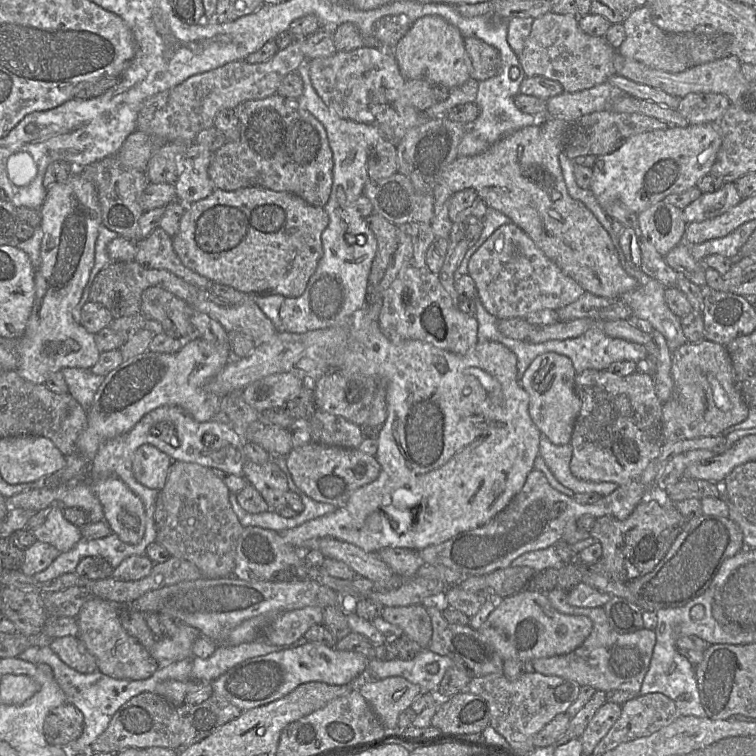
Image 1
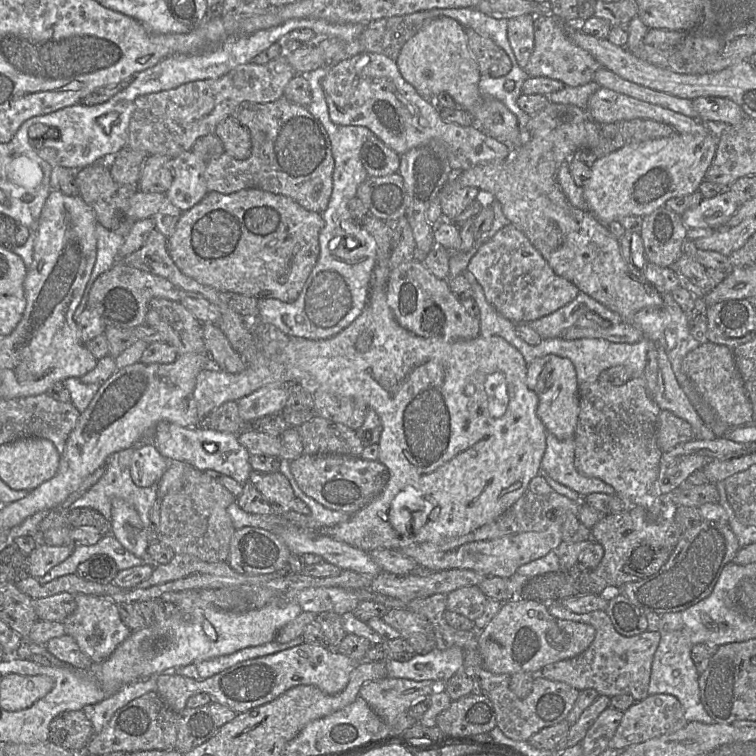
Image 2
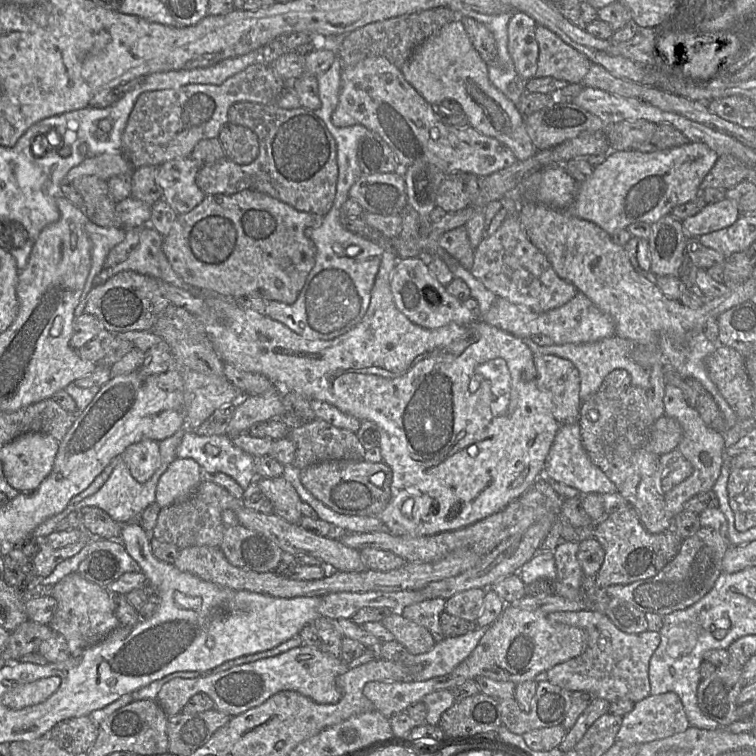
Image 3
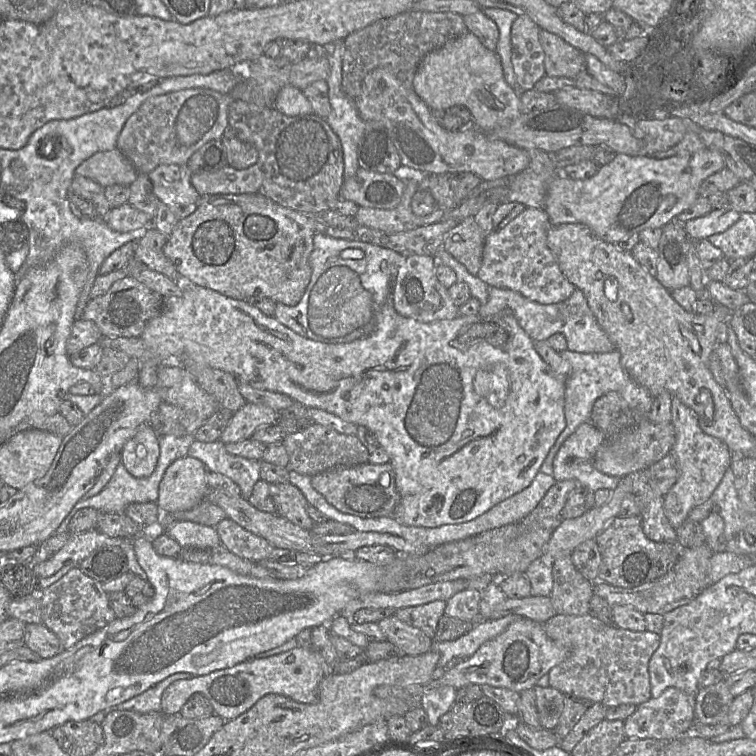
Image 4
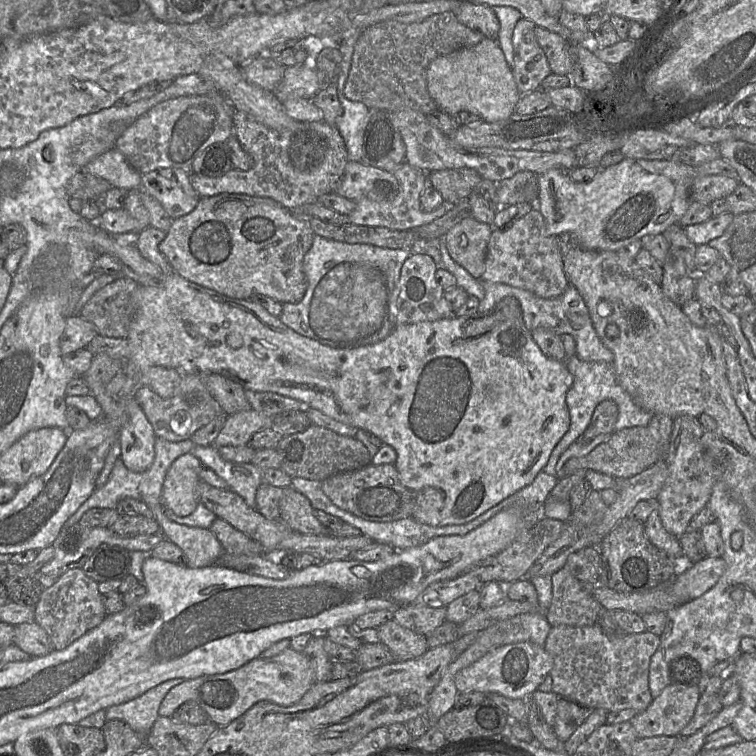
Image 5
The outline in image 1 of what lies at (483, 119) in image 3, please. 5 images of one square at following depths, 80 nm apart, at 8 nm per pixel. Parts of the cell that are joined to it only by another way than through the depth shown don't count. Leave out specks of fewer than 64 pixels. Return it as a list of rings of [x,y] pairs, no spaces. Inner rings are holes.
[[[441,16],[418,19],[394,48],[394,57],[406,80],[424,80],[431,85],[440,83],[451,89],[471,78],[464,38],[458,28]]]

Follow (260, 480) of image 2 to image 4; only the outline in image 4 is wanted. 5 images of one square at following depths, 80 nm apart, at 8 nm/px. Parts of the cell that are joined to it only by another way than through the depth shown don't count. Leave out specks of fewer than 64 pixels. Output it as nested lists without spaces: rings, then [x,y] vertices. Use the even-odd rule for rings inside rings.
[[[290,482],[269,484],[276,513],[294,525],[311,531],[314,521],[307,513],[308,502],[302,492]]]

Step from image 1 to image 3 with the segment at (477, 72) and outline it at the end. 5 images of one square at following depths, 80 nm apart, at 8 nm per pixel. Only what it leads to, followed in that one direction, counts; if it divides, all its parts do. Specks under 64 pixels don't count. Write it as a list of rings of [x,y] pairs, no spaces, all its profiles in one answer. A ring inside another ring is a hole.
[[[473,18],[461,19],[464,28],[474,48],[484,62],[502,69],[502,62],[498,58],[498,50],[493,33],[482,23]]]

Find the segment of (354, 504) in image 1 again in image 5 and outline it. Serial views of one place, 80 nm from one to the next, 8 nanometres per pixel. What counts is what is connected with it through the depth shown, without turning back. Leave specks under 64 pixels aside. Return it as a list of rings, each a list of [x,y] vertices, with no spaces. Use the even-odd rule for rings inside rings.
[[[169,273],[165,274],[163,282],[159,286],[143,286],[139,285],[136,290],[133,292],[131,296],[131,321],[129,324],[129,334],[127,337],[130,345],[130,351],[131,351],[131,357],[129,361],[125,365],[125,373],[129,378],[135,379],[137,374],[146,368],[153,367],[153,366],[161,366],[161,367],[167,367],[167,368],[174,368],[178,371],[180,371],[182,374],[200,374],[200,375],[207,375],[207,374],[219,374],[222,375],[239,385],[241,385],[244,390],[252,390],[256,392],[271,392],[271,393],[276,393],[282,396],[286,396],[289,398],[296,399],[300,401],[305,408],[314,408],[325,415],[342,422],[344,424],[347,424],[349,426],[353,426],[357,429],[363,429],[369,433],[372,433],[376,437],[378,437],[383,444],[391,446],[397,454],[397,459],[395,461],[395,468],[398,471],[398,478],[401,482],[401,484],[413,491],[419,491],[425,487],[433,487],[437,488],[441,491],[444,492],[444,504],[441,509],[438,510],[423,510],[420,508],[415,508],[412,518],[417,520],[420,523],[427,524],[430,526],[435,526],[435,527],[442,527],[446,525],[460,525],[460,524],[465,524],[467,522],[470,522],[471,520],[475,519],[476,517],[480,516],[484,512],[486,512],[488,509],[492,508],[493,506],[496,506],[498,503],[500,503],[502,500],[506,499],[507,497],[513,495],[520,489],[528,486],[533,482],[535,479],[536,475],[543,470],[545,465],[547,464],[550,454],[554,447],[557,445],[557,443],[561,440],[561,438],[566,434],[570,427],[570,416],[569,416],[569,411],[566,405],[566,394],[569,388],[573,384],[573,376],[568,370],[565,360],[564,361],[558,361],[555,359],[552,359],[548,356],[546,356],[539,346],[536,344],[536,342],[533,340],[531,332],[527,330],[525,327],[523,317],[522,317],[522,312],[521,312],[521,307],[519,304],[519,301],[516,298],[513,297],[506,297],[502,301],[500,301],[493,309],[492,311],[488,313],[479,313],[476,311],[473,314],[458,317],[458,316],[451,316],[449,318],[443,318],[439,319],[436,321],[432,322],[418,322],[418,323],[412,323],[412,324],[402,324],[402,325],[396,325],[394,326],[393,330],[391,333],[382,341],[372,344],[372,345],[367,345],[367,346],[361,346],[361,347],[356,347],[356,348],[351,348],[351,349],[341,349],[341,348],[332,348],[326,345],[323,345],[319,343],[316,340],[304,337],[289,327],[285,326],[278,317],[270,315],[263,307],[260,305],[253,303],[250,300],[240,300],[240,299],[231,299],[228,298],[224,295],[221,295],[214,290],[210,290],[208,288],[205,288],[203,286],[200,286],[198,284],[195,284],[193,282],[190,282],[177,273]]]

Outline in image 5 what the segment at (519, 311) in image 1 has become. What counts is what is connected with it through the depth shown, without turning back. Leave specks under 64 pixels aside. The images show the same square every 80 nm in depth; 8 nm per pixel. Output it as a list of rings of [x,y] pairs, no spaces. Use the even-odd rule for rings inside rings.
[[[536,205],[510,228],[493,229],[487,245],[485,270],[480,280],[524,289],[545,299],[564,293],[569,282],[563,269],[559,237],[548,234],[544,217]]]

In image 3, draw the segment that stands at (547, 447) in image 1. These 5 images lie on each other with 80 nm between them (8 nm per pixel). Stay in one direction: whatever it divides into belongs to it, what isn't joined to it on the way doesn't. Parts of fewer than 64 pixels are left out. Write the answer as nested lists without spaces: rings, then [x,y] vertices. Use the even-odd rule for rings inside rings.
[[[578,422],[561,424],[545,460],[544,468],[539,474],[539,479],[545,481],[546,473],[555,482],[577,489],[581,495],[591,493],[613,494],[617,492],[616,485],[589,458],[582,444]]]

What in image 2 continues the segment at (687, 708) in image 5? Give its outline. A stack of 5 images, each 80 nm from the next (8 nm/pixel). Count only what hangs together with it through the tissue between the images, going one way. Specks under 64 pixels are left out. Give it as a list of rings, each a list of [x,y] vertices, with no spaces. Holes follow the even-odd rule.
[[[653,694],[643,700],[636,701],[628,708],[608,744],[608,748],[624,750],[630,745],[638,744],[655,737],[672,734],[682,729],[688,721],[680,701],[671,694]]]

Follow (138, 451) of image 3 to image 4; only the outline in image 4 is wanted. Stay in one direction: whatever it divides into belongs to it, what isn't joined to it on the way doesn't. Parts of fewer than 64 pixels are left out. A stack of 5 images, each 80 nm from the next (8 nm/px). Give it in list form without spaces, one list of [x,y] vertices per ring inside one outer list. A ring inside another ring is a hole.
[[[145,423],[125,443],[121,450],[121,462],[132,476],[145,478],[156,469],[159,455],[159,436],[150,424]]]

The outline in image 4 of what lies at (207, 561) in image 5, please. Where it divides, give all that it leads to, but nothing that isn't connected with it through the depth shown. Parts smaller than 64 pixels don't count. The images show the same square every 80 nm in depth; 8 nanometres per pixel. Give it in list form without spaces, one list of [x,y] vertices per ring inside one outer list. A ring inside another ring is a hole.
[[[190,521],[171,522],[165,532],[184,549],[207,549],[221,545],[215,527]]]

